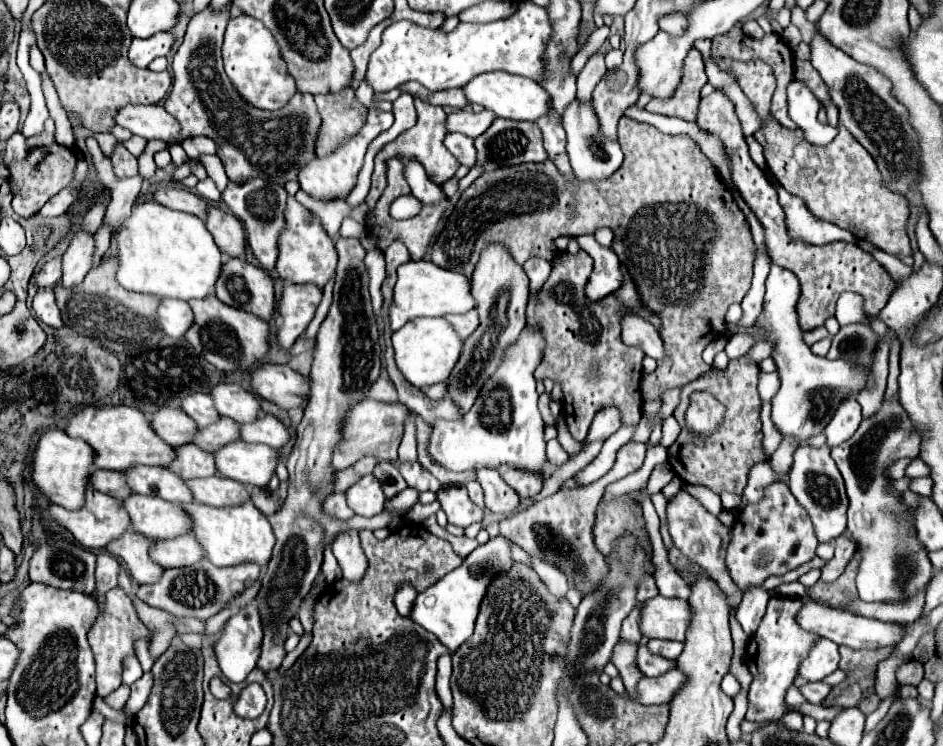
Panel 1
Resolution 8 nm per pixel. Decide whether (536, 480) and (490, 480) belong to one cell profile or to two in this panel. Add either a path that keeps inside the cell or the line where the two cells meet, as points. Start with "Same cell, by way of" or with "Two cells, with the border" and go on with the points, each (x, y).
Two cells, with the border (500, 469), (501, 477), (507, 481), (507, 485), (511, 485), (515, 489), (521, 499)

